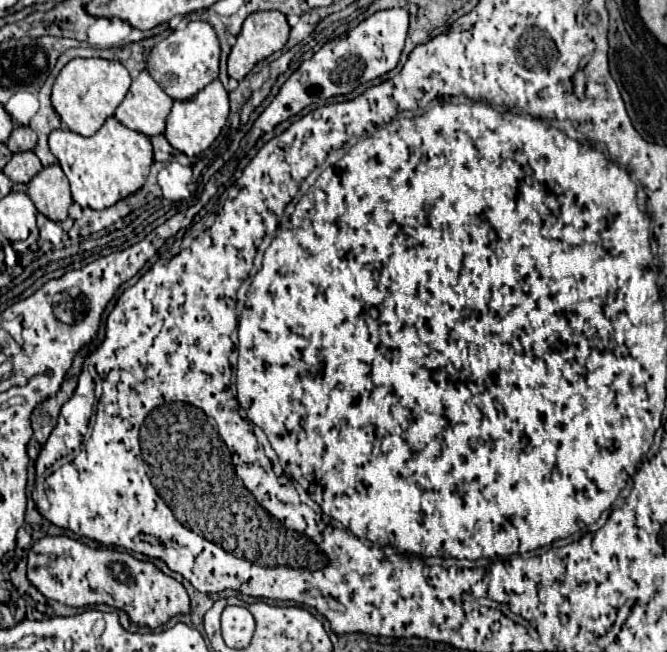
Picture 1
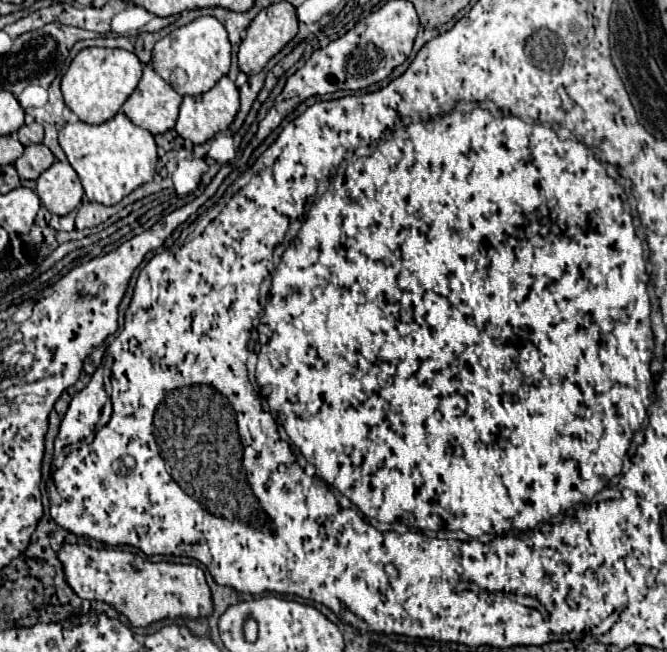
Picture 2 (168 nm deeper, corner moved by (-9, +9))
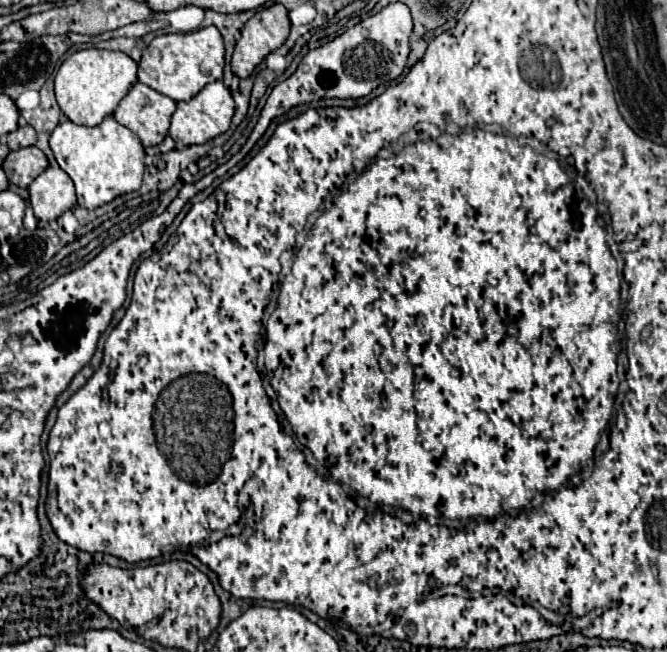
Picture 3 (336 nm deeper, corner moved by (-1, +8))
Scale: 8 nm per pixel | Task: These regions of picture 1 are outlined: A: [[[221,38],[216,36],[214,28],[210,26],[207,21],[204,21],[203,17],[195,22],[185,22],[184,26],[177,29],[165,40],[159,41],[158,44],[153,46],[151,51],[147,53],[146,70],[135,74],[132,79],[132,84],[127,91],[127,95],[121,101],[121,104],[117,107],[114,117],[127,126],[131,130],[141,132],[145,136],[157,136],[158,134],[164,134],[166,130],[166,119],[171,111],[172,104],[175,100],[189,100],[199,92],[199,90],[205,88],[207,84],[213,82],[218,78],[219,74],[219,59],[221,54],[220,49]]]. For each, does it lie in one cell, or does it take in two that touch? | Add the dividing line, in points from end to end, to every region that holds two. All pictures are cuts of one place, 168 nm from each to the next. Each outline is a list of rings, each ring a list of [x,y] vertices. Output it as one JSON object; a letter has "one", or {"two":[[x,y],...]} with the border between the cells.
{"A":{"two":[[146,68],[152,79],[174,100]]}}

